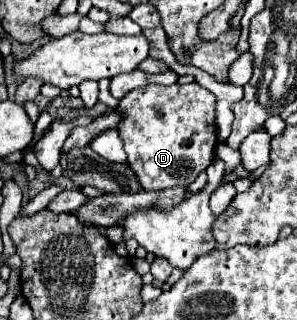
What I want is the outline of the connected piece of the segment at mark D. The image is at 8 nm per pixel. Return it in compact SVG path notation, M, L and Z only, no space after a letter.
M197 81L189 85L149 85L125 95L117 107L121 113L119 137L125 145L129 167L145 191L189 185L213 161L217 143L215 95Z

